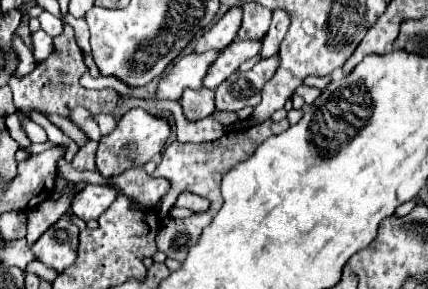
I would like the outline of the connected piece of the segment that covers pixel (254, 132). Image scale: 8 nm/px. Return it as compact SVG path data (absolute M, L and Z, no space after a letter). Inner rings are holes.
M265 121L265 123L259 123L255 127L249 127L249 129L239 129L239 131L227 131L223 137L219 137L217 141L209 141L209 143L199 143L199 145L191 145L191 143L181 143L181 141L173 141L165 151L163 151L163 161L159 163L159 167L155 169L153 177L167 177L171 181L171 191L157 203L155 211L159 211L161 217L167 215L167 211L173 207L175 199L179 193L183 191L191 191L195 195L201 195L205 199L209 199L211 203L211 209L213 211L219 211L221 205L223 205L223 197L221 197L221 191L219 191L219 185L221 185L221 179L223 175L233 169L237 163L249 159L253 155L253 151L257 149L257 145L275 135L275 133L281 133L287 129L287 123L273 123L273 121Z

